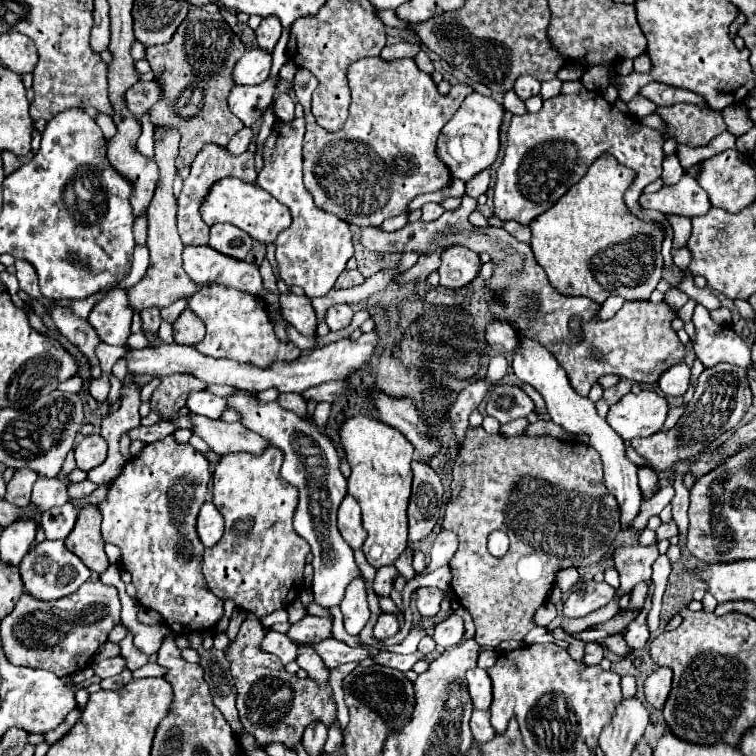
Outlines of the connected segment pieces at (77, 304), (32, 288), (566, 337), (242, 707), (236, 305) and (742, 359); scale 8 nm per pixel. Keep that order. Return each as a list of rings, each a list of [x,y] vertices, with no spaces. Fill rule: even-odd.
[[[97,293],[97,295],[93,295],[93,297],[87,297],[87,299],[75,299],[73,301],[73,305],[71,305],[71,309],[75,311],[75,315],[83,315],[83,319],[89,315],[89,311],[91,311],[91,307],[95,305],[95,301],[99,301],[103,297],[103,293]]]
[[[15,261],[15,277],[19,279],[19,287],[33,299],[39,299],[39,285],[35,283],[37,275],[35,275],[35,269],[29,265],[29,263],[23,263],[23,261]]]
[[[463,197],[461,207],[455,211],[445,211],[439,219],[431,223],[409,223],[399,231],[385,233],[379,227],[363,227],[361,229],[361,243],[369,251],[377,253],[393,253],[393,251],[435,251],[435,247],[451,247],[451,245],[465,245],[477,253],[489,253],[491,261],[495,261],[495,273],[487,284],[489,303],[495,319],[513,321],[525,335],[539,341],[557,363],[565,369],[571,387],[585,397],[591,385],[605,373],[615,373],[625,377],[633,383],[655,385],[663,371],[669,367],[683,363],[685,345],[677,339],[677,333],[671,329],[671,321],[675,311],[665,301],[651,303],[651,301],[625,301],[625,305],[617,311],[617,315],[605,323],[597,323],[593,319],[597,311],[597,303],[589,301],[587,297],[565,297],[559,295],[551,283],[547,283],[545,271],[535,263],[531,247],[527,243],[517,241],[505,229],[487,227],[477,229],[469,223],[469,215],[475,211],[477,199]],[[573,315],[583,317],[583,339],[579,343],[573,341],[573,333],[569,331],[570,318]]]
[[[247,615],[243,621],[235,643],[227,649],[227,659],[231,663],[231,675],[237,687],[237,709],[239,719],[249,735],[255,737],[259,747],[267,747],[271,743],[281,743],[287,749],[297,749],[301,735],[311,723],[325,723],[331,727],[335,723],[337,705],[333,699],[333,691],[329,685],[321,685],[309,677],[301,679],[285,671],[279,657],[267,655],[259,651],[259,639],[263,637],[263,625],[257,615]]]
[[[211,285],[203,291],[197,291],[189,299],[189,309],[205,323],[205,339],[195,345],[195,349],[209,357],[227,357],[235,361],[255,363],[259,367],[269,367],[275,359],[291,361],[301,355],[301,349],[293,343],[283,343],[275,337],[275,331],[269,323],[267,309],[263,299],[249,295],[239,289],[229,289],[223,285]]]
[[[699,303],[693,311],[693,325],[697,335],[693,341],[693,351],[707,369],[717,363],[731,363],[737,367],[751,365],[749,347],[741,335],[737,335],[729,325],[717,325],[709,317],[709,311]]]

